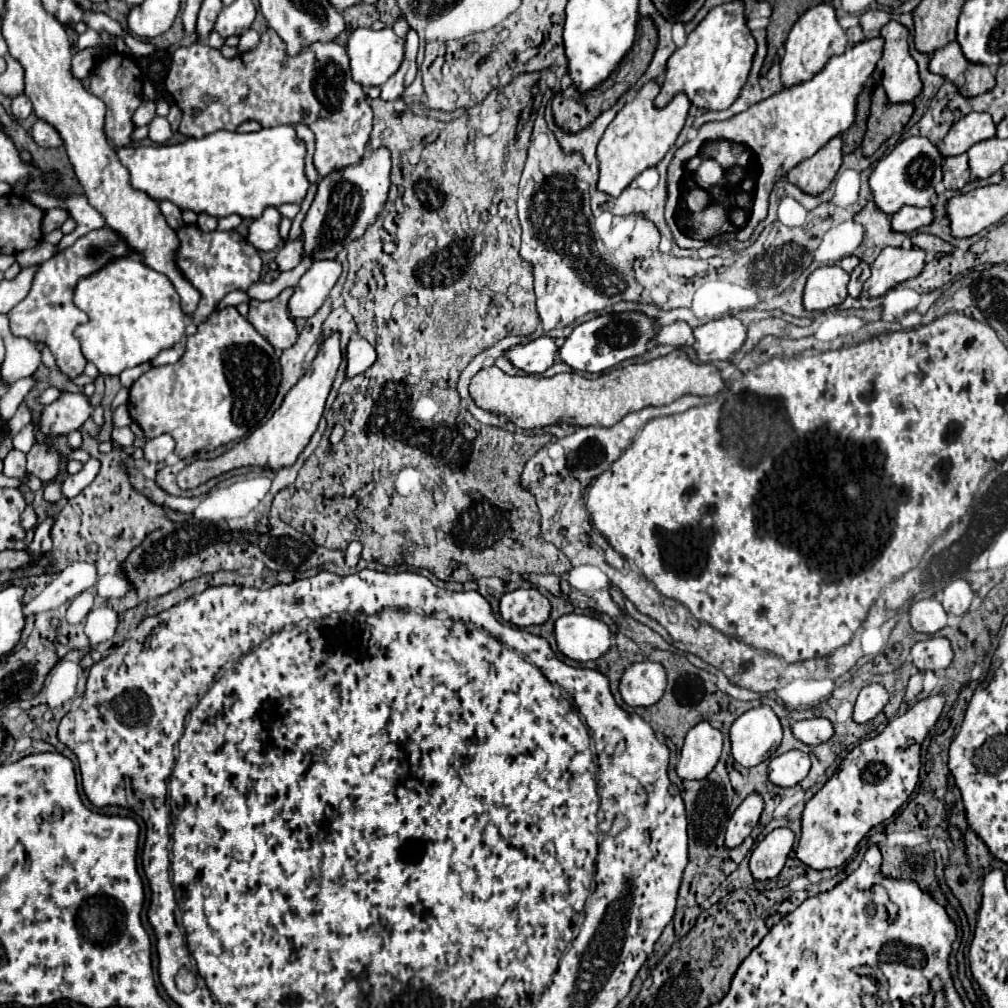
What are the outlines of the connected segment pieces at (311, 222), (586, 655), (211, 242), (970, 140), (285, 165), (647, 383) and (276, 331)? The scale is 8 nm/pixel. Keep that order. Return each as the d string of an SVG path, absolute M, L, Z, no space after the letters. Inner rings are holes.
M378 149L364 155L358 165L332 171L318 183L312 207L302 223L304 255L320 259L336 259L338 251L352 239L358 239L370 223L376 221L378 213L386 203L390 187L390 151Z
M562 615L554 623L554 635L560 653L574 661L594 661L612 645L606 623L588 615Z
M184 225L178 231L180 249L178 249L178 267L186 279L202 293L198 309L192 315L192 321L198 325L202 323L216 305L224 299L226 293L234 289L246 291L250 285L260 281L262 273L262 259L260 253L238 233L238 231L210 231L204 233L194 225Z
M970 113L956 121L948 135L940 143L940 153L944 157L966 153L974 143L990 139L996 135L996 125L988 113Z
M278 125L272 129L260 129L256 133L216 131L202 139L186 139L176 145L140 145L118 149L120 163L130 171L130 185L148 193L154 201L172 201L182 211L208 213L212 217L240 215L256 219L268 205L280 207L282 203L300 203L308 191L308 179L304 177L304 157L298 157L298 147L304 143L296 137L294 127Z
M674 349L672 353L646 363L632 363L606 371L596 379L586 379L578 373L558 373L554 377L510 377L492 365L482 369L472 379L470 397L480 409L504 415L512 425L520 429L542 429L558 423L578 427L610 427L632 411L640 411L650 405L668 405L684 395L712 397L722 387L724 381L718 367L712 363L692 363L684 351Z
M284 289L276 299L272 301L250 301L248 321L256 327L256 331L270 341L276 349L288 349L298 339L294 319L288 311L288 299L292 297L294 289Z

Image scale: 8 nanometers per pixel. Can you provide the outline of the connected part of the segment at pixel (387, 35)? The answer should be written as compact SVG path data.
M384 27L380 31L374 29L356 29L346 45L348 57L350 57L350 69L352 79L360 83L362 87L382 85L386 83L402 65L404 59L404 39L398 37L390 27Z

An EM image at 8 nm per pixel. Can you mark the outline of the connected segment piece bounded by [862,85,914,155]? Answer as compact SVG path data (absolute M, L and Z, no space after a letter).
M882 85L874 89L872 111L868 119L868 131L862 141L864 155L876 153L876 149L894 133L900 133L914 113L912 103L890 103Z

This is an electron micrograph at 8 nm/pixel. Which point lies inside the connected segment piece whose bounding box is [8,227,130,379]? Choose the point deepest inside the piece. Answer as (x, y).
(48, 314)

